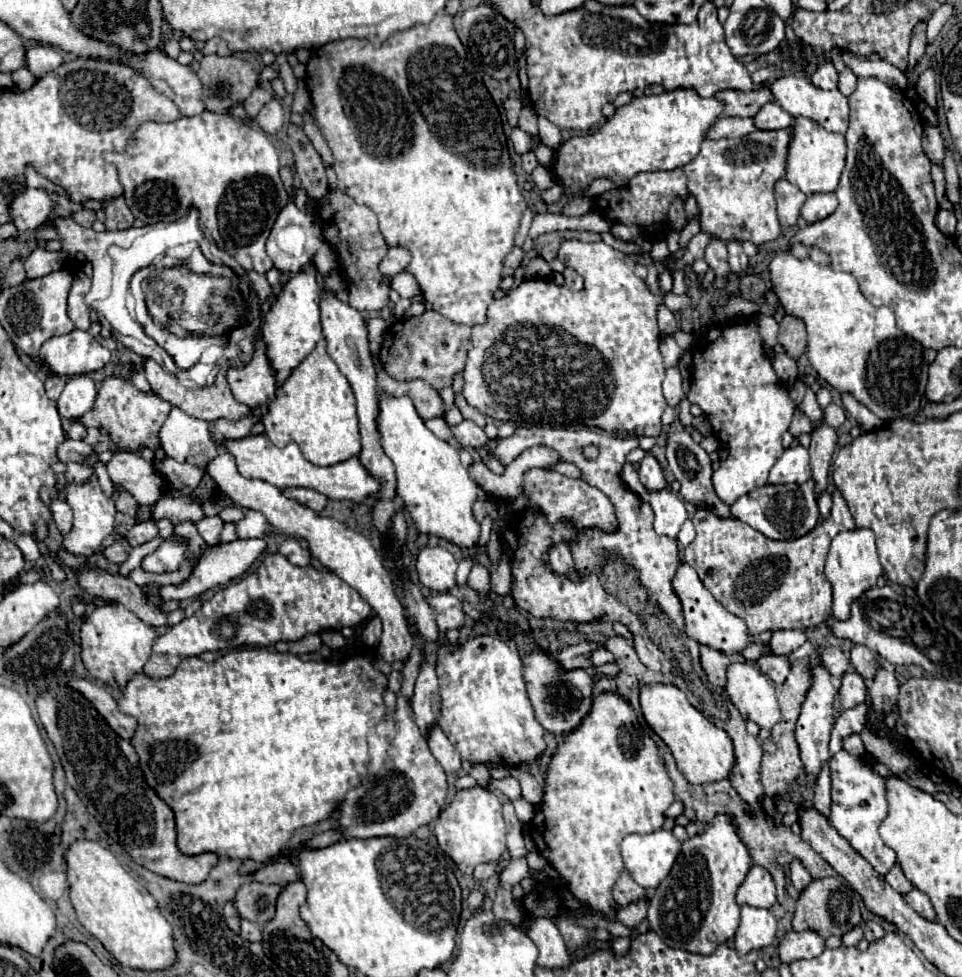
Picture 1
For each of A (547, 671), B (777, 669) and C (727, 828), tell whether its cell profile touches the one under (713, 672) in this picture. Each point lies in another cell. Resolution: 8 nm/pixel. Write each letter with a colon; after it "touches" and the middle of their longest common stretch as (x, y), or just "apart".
A: apart
B: apart
C: apart

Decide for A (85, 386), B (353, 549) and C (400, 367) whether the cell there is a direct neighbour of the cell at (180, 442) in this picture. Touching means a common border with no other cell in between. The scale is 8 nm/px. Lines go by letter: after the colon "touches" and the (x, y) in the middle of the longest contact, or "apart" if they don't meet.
A: apart
B: touches (211, 460)
C: apart

